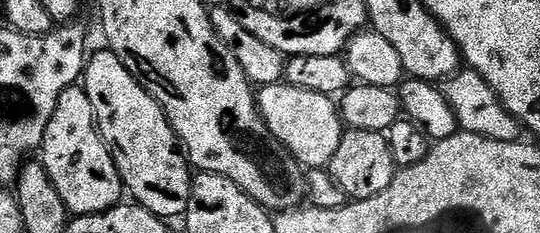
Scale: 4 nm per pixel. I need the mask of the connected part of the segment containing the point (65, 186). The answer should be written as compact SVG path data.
M77 84L66 88L66 92L62 92L58 100L58 108L54 116L50 116L50 124L46 128L42 161L48 169L50 180L54 180L54 188L58 188L58 196L62 196L65 208L73 215L101 214L121 205L123 198L120 197L125 197L124 181L120 179L116 161L112 158L103 136L100 135L100 128L96 125L94 116L94 104L90 104L90 96L84 90L83 85Z

